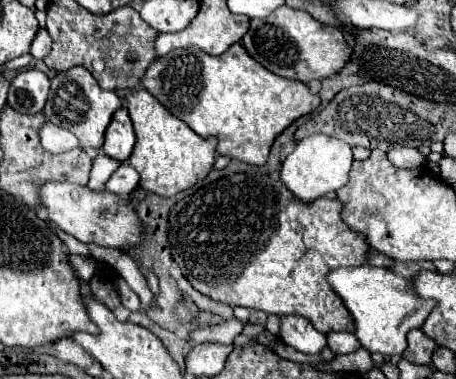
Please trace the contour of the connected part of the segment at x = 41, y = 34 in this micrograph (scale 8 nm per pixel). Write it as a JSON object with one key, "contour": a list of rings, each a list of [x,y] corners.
{"contour":[[[41,28],[41,30],[37,32],[33,44],[31,44],[31,54],[41,60],[41,58],[45,58],[49,52],[51,52],[51,36],[49,36],[49,32],[47,32],[45,28]]]}

